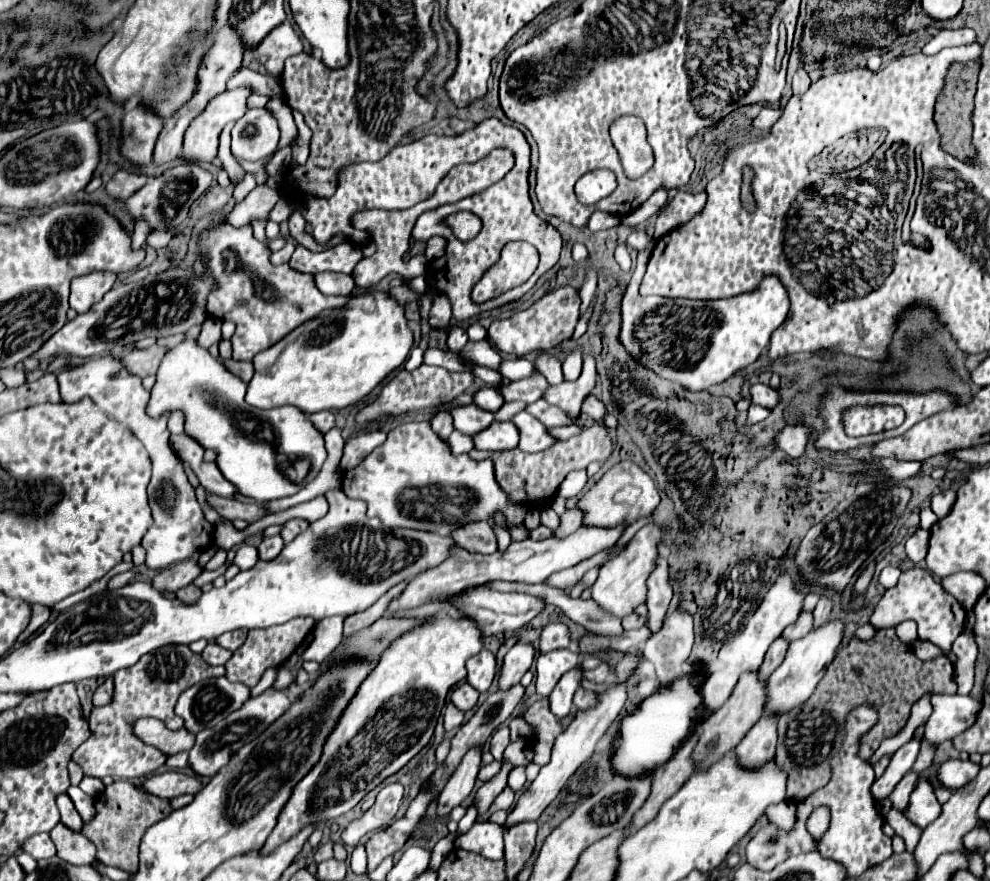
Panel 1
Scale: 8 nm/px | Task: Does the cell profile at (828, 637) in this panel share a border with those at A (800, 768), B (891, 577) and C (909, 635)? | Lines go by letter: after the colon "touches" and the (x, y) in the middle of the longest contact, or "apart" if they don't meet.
A: touches (816, 684)
B: apart
C: apart

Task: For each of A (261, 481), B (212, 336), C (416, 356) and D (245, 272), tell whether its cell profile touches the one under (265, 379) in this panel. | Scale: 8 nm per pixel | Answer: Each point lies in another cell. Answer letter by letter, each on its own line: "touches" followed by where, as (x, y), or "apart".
A: touches (272, 408)
B: apart
C: touches (407, 356)
D: touches (299, 325)

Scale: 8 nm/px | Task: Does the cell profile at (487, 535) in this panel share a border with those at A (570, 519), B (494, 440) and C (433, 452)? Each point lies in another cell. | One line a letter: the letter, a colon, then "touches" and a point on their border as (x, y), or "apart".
A: apart
B: apart
C: touches (470, 520)

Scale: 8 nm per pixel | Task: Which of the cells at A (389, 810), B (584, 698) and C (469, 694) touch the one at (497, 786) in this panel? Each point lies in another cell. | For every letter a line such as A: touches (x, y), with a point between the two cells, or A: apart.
A: apart
B: apart
C: apart

